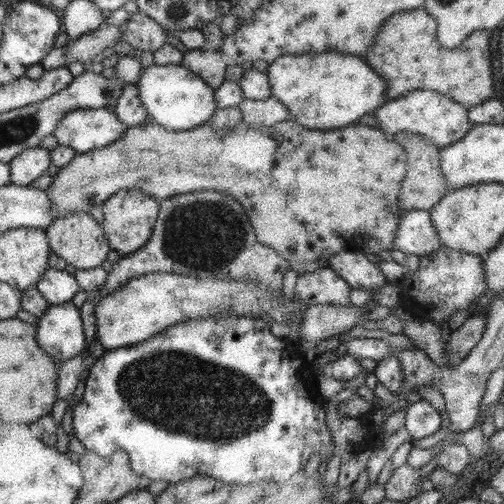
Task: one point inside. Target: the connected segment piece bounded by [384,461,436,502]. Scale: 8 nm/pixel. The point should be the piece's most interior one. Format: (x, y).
(403, 484)

